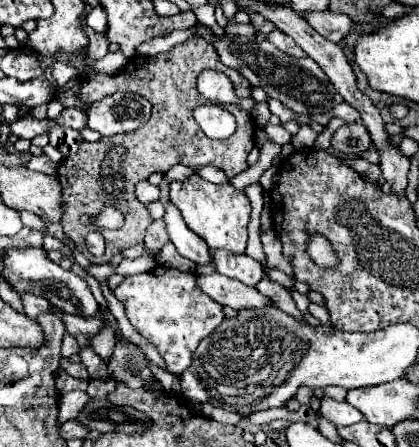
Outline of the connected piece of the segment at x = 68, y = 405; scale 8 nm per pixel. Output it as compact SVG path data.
M68 391L60 397L60 421L68 421L80 415L80 411L86 407L90 401L86 391Z

